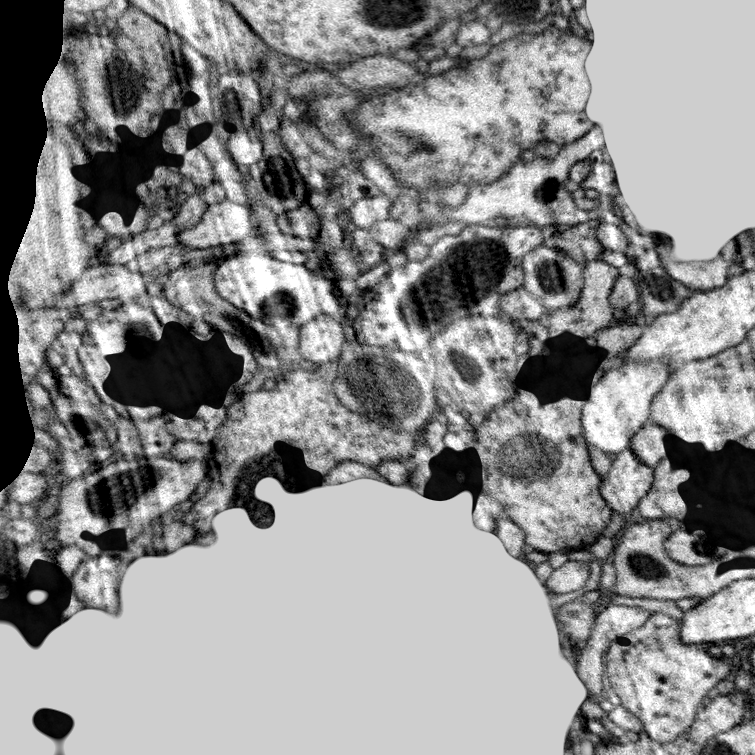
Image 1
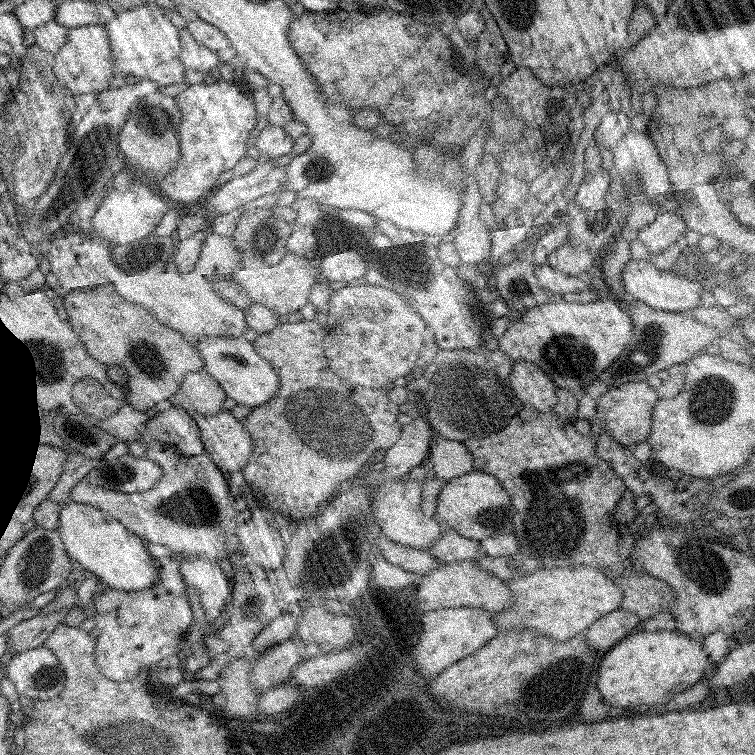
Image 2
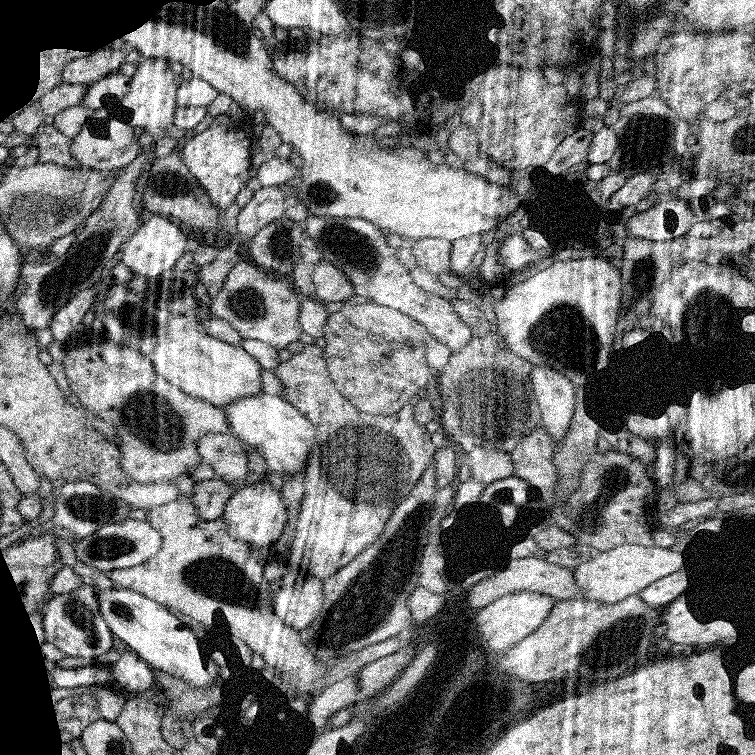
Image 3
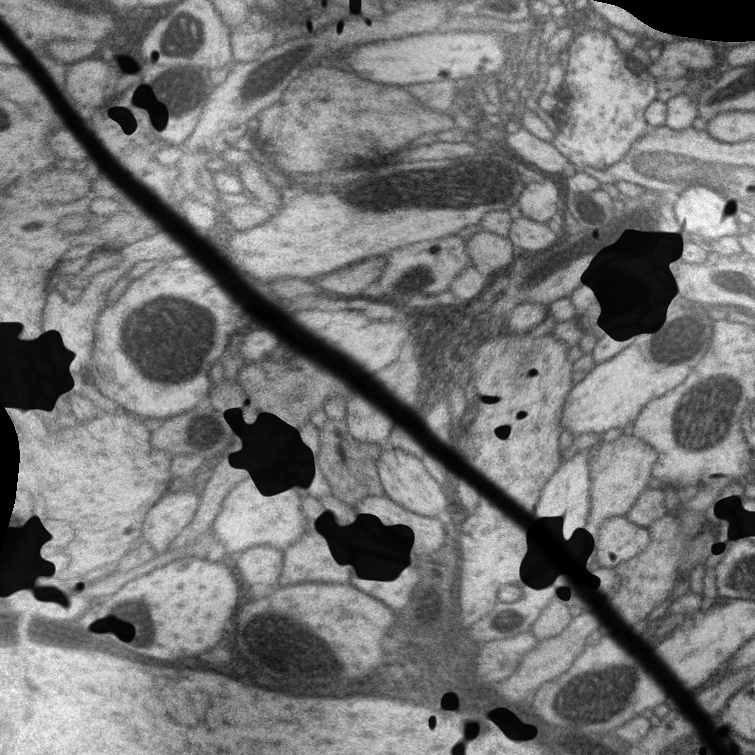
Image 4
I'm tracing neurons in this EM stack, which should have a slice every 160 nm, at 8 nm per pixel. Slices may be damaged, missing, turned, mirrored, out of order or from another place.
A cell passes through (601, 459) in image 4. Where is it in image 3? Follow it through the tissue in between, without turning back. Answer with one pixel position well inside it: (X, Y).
(221, 450)

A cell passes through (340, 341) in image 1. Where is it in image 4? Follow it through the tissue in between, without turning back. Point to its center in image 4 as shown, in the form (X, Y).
(368, 418)

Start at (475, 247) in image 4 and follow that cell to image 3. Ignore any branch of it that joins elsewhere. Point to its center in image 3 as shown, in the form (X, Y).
(433, 256)

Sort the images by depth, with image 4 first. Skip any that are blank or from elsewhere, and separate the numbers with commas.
4, 3, 2, 1

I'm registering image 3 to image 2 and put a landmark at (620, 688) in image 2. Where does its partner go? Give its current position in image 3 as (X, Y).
(687, 633)

